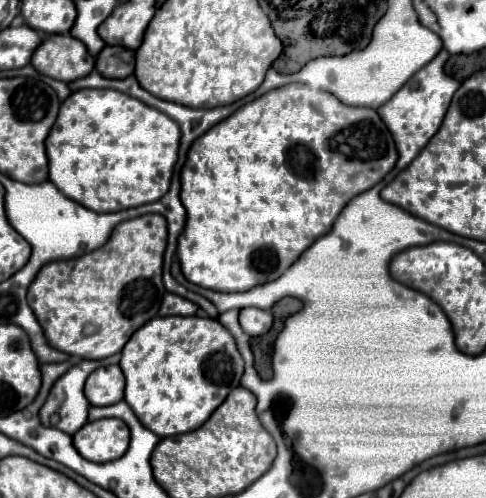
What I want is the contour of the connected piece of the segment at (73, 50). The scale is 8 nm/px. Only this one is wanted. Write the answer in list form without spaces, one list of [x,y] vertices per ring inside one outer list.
[[[70,33],[46,35],[34,51],[30,65],[52,79],[70,83],[86,77],[94,69],[94,57],[90,59],[86,45],[74,39]]]

